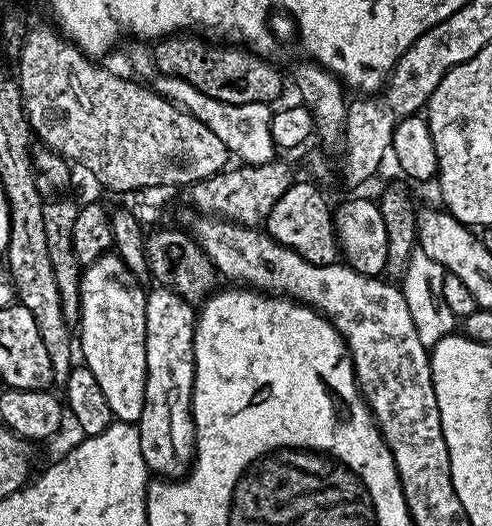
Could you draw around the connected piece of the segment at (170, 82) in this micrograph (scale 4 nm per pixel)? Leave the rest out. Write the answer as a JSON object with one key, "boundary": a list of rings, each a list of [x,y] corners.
{"boundary":[[[158,74],[157,80],[151,83],[152,90],[168,99],[170,103],[186,111],[195,121],[203,121],[219,141],[228,149],[230,156],[237,155],[242,164],[250,167],[257,167],[260,163],[274,162],[275,144],[271,133],[271,121],[273,120],[274,108],[267,103],[252,103],[251,105],[227,105],[223,101],[215,101],[215,97],[207,97],[195,89],[185,79],[174,75]]]}

